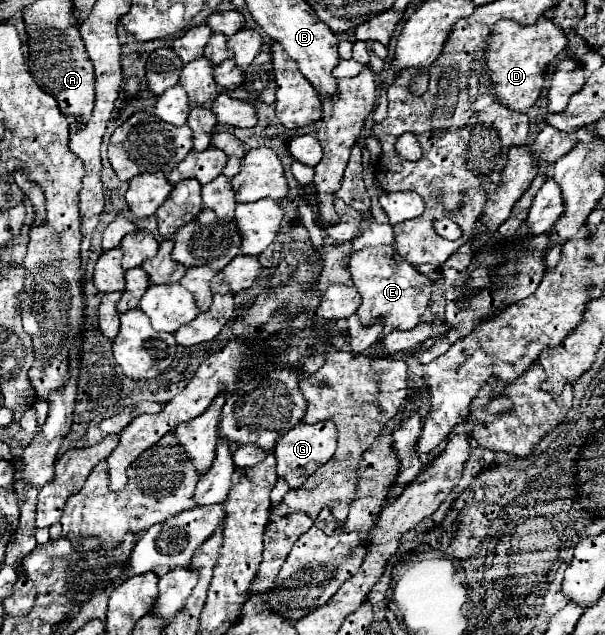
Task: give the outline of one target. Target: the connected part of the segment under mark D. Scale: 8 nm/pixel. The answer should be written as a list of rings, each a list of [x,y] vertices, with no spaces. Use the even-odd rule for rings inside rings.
[[[540,17],[534,25],[518,25],[516,21],[500,21],[494,29],[494,39],[488,43],[490,51],[486,53],[488,81],[494,83],[494,93],[502,105],[526,113],[540,91],[544,89],[544,71],[546,65],[556,59],[556,55],[566,47],[568,39],[564,31],[552,23],[548,17]]]

